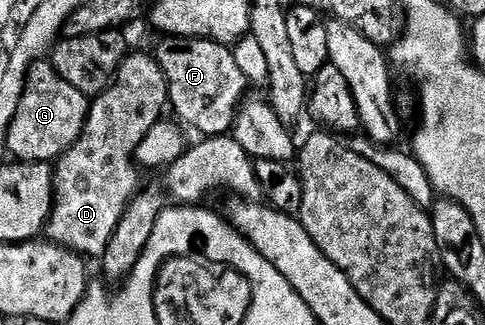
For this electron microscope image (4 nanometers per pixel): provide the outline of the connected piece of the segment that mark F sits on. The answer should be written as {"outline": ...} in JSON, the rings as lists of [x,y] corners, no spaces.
{"outline":[[[166,38],[156,51],[156,59],[170,86],[169,107],[190,128],[203,137],[231,131],[236,109],[243,103],[242,91],[248,88],[236,66],[233,51],[225,44],[201,38]]]}

